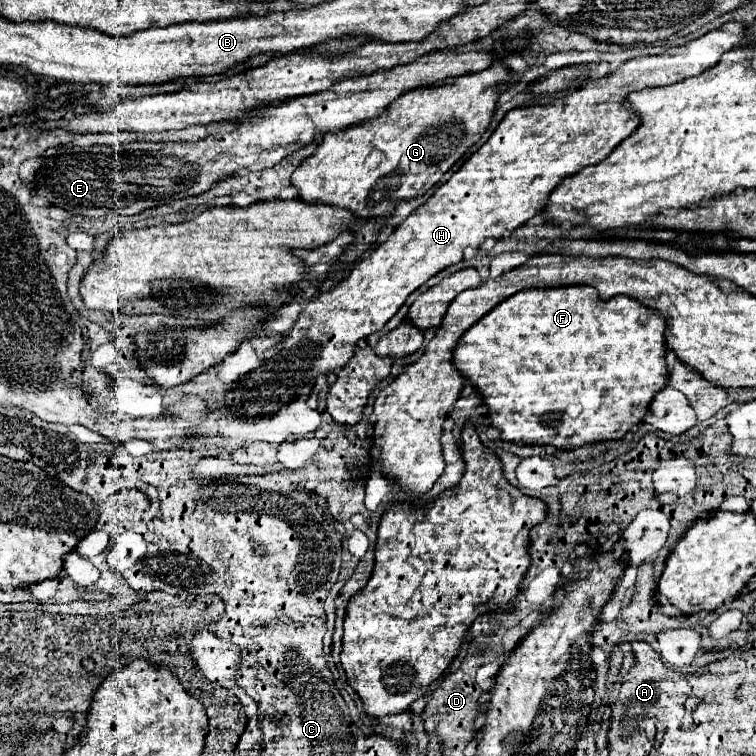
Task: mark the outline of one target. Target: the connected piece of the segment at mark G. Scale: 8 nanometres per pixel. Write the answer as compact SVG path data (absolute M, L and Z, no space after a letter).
M493 63L481 73L469 73L463 77L455 77L449 83L409 91L395 99L391 105L387 105L381 117L345 127L337 133L327 133L317 145L315 153L293 171L291 183L299 191L299 199L305 203L345 207L355 217L363 219L393 217L399 199L409 201L425 195L443 177L443 173L453 167L481 139L495 111L499 83L509 83L509 69L501 63Z

